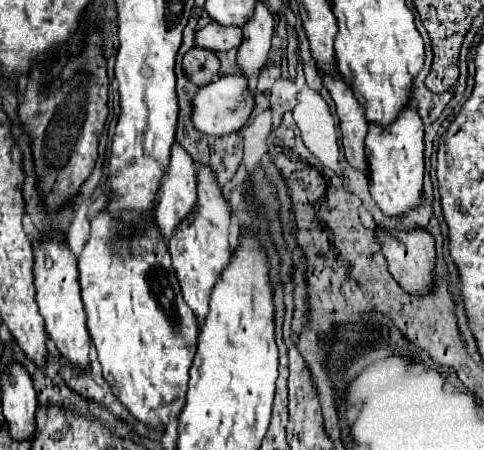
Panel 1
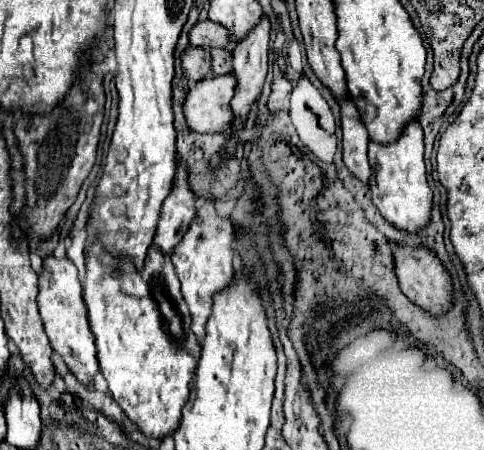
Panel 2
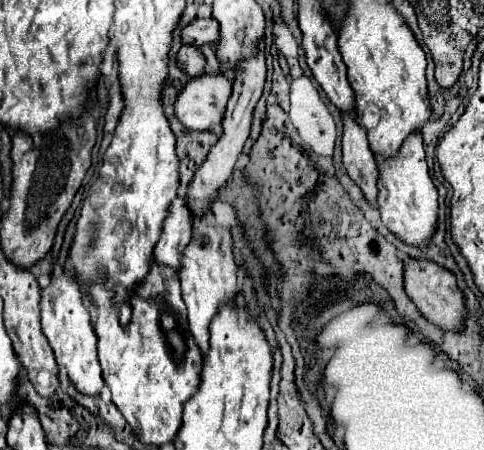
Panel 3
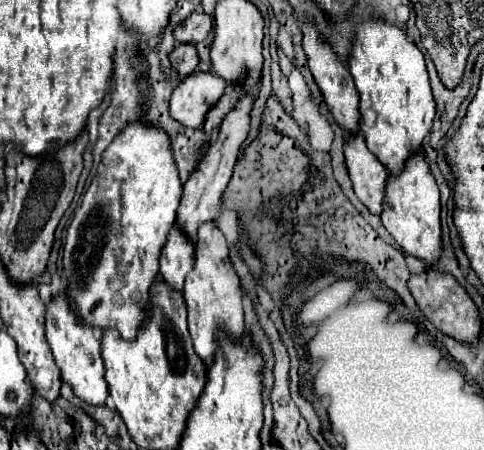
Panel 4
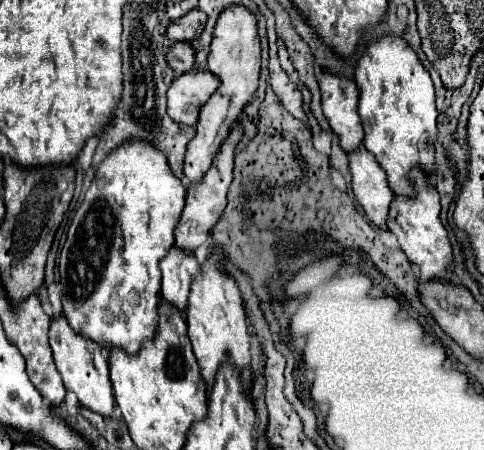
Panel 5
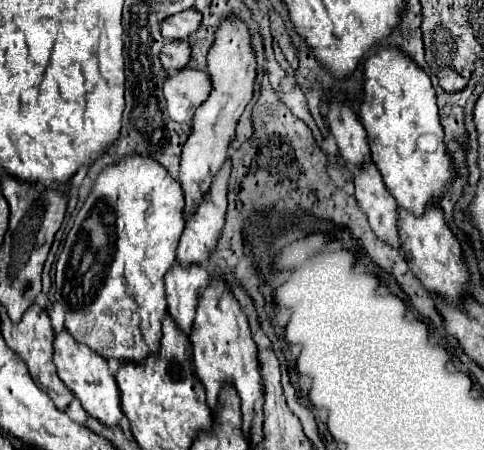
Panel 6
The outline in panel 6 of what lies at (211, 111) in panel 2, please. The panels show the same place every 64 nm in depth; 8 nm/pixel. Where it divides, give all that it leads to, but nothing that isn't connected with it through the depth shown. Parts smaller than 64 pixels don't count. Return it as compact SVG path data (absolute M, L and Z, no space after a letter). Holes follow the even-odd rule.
M182 68L164 82L168 116L174 122L192 122L196 108L210 94L210 76L194 68Z

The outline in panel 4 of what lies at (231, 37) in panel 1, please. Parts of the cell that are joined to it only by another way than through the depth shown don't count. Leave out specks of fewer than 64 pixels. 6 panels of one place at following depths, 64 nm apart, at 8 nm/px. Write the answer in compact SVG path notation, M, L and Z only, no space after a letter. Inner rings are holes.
M192 12L188 16L188 20L184 20L182 24L178 24L174 28L174 38L176 42L190 42L196 44L200 40L204 40L204 36L208 36L212 32L212 18L204 12Z

